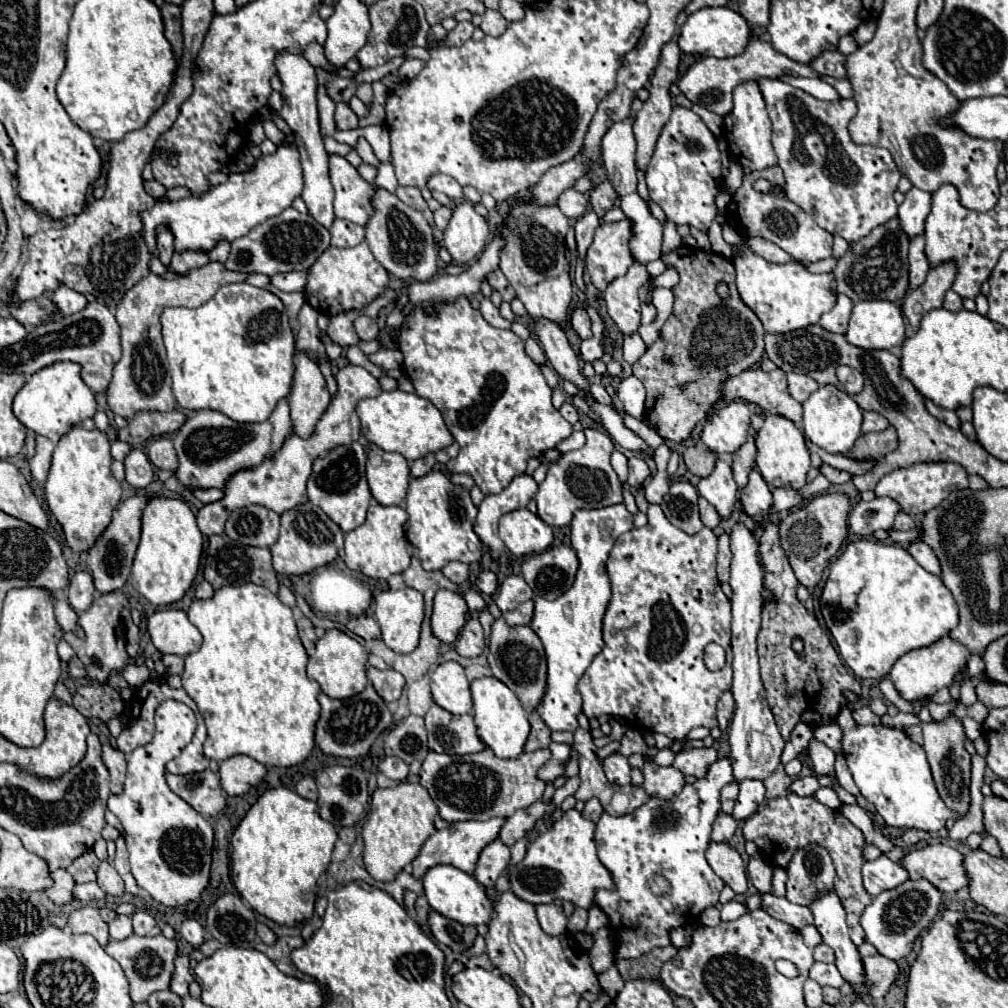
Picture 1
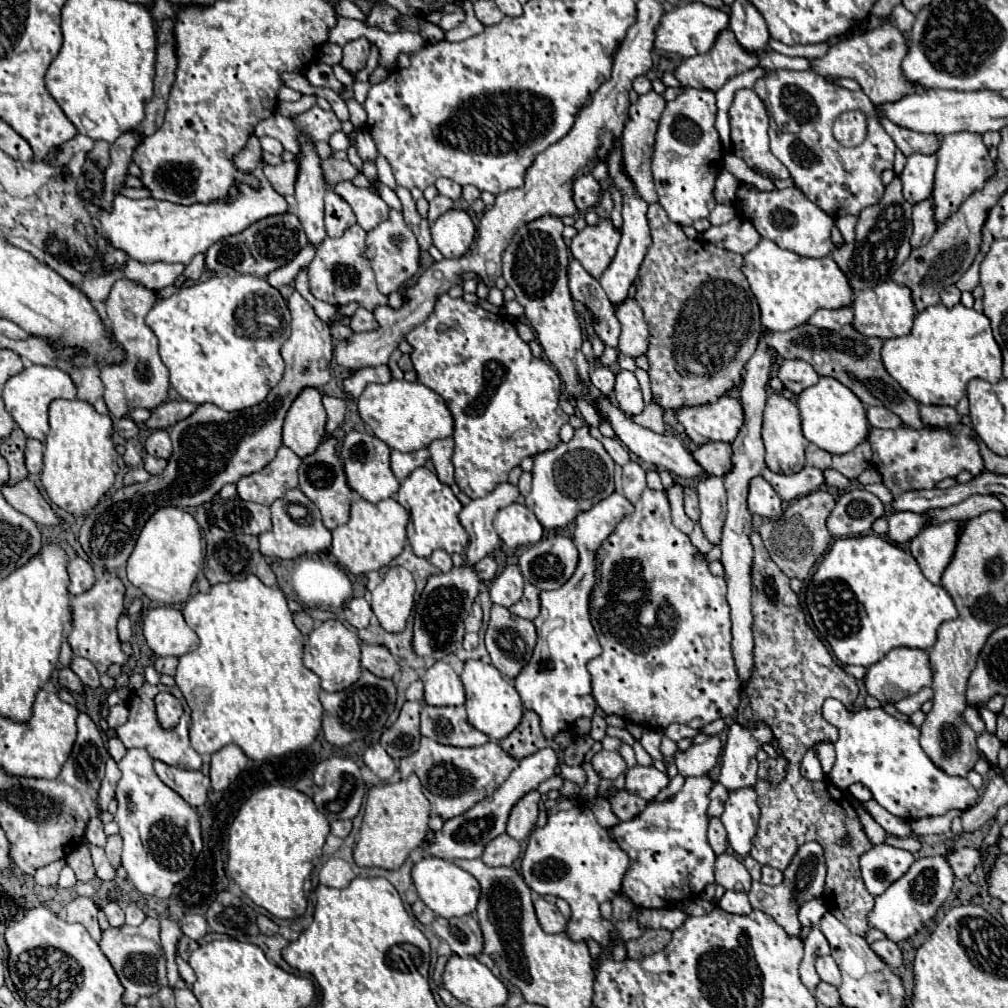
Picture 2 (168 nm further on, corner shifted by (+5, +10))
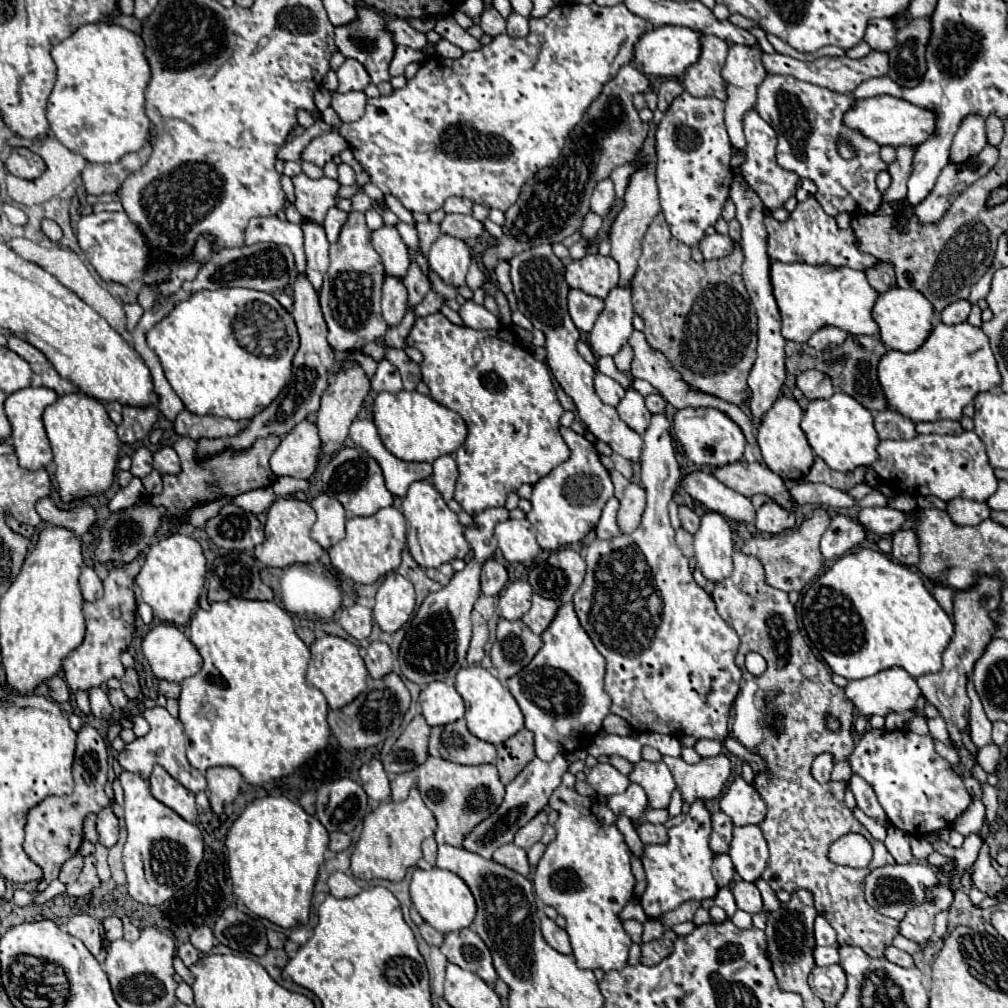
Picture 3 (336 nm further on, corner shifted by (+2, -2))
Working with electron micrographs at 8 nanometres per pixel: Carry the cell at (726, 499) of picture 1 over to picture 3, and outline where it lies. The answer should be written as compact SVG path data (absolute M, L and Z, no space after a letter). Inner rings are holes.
M706 511L702 525L694 535L696 563L706 579L722 581L732 573L732 529L722 513Z

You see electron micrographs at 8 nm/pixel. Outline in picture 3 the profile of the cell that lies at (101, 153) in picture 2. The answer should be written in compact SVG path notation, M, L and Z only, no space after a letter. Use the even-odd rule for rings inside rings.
M150 141L138 153L126 153L122 161L110 165L86 165L82 171L82 181L86 191L92 195L114 193L126 181L126 177L146 165L150 159Z

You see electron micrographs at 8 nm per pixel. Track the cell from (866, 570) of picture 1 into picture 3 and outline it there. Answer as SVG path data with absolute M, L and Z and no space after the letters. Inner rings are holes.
M860 549L836 559L834 565L806 591L802 599L802 621L810 641L832 673L850 681L870 677L890 667L904 667L914 679L924 673L936 673L942 669L942 651L954 635L952 617L924 587L922 577L874 549Z

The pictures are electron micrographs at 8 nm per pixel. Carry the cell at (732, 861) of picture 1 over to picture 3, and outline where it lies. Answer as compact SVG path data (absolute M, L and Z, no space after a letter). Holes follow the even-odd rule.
M748 881L732 883L732 895L736 899L738 909L748 911L752 915L762 911L762 897L760 897L760 891L756 889L754 883L748 883Z

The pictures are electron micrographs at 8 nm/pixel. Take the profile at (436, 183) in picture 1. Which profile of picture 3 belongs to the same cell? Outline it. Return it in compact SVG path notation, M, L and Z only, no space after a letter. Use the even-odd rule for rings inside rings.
M448 197L444 203L446 213L470 213L472 203L466 197Z

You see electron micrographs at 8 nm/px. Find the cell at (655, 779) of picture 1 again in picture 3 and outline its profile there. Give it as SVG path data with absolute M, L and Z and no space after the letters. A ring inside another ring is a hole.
M630 783L624 793L608 797L608 807L616 815L622 813L634 821L634 819L644 817L646 809L648 809L648 797L646 797L646 791L638 783Z

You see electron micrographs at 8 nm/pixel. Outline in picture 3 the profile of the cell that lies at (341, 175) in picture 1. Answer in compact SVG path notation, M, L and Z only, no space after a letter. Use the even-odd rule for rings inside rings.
M382 225L382 227L374 229L370 233L370 243L372 243L374 251L382 257L382 265L384 265L386 273L396 275L396 277L406 275L410 259L408 259L406 245L404 245L400 233L396 231L396 227Z

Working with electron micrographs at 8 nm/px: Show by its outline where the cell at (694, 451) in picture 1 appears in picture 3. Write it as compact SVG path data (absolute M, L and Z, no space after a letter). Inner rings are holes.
M740 459L736 463L716 467L714 477L722 481L726 487L746 497L752 497L756 493L766 493L782 507L786 509L792 507L788 485L776 473L772 473L768 467L762 467L760 463L748 463Z

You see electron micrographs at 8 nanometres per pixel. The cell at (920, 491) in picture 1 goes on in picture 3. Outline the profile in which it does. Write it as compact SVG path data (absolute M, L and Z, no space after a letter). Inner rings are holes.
M964 431L962 435L918 435L906 441L880 441L878 455L872 469L894 493L912 497L932 495L942 501L956 497L986 501L998 487L984 445L974 431Z

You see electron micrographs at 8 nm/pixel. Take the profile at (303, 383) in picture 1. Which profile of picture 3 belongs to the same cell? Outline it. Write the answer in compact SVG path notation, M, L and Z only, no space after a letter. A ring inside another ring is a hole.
M312 421L298 423L278 445L270 457L270 467L274 475L292 475L296 479L310 479L318 465L320 453L318 427Z

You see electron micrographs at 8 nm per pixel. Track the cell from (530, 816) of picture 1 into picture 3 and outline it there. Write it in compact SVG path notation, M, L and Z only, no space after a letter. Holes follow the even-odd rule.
M540 811L532 821L528 821L524 827L518 829L518 833L514 837L514 845L518 845L518 847L528 851L534 843L538 843L542 839L544 825L546 825L546 813Z

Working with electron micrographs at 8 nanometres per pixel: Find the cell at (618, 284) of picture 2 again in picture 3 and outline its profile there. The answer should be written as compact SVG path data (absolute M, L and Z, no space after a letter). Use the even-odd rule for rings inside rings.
M616 285L608 297L606 297L606 307L596 319L592 331L588 333L592 351L596 355L614 355L620 347L626 345L630 333L634 331L632 327L632 289Z

